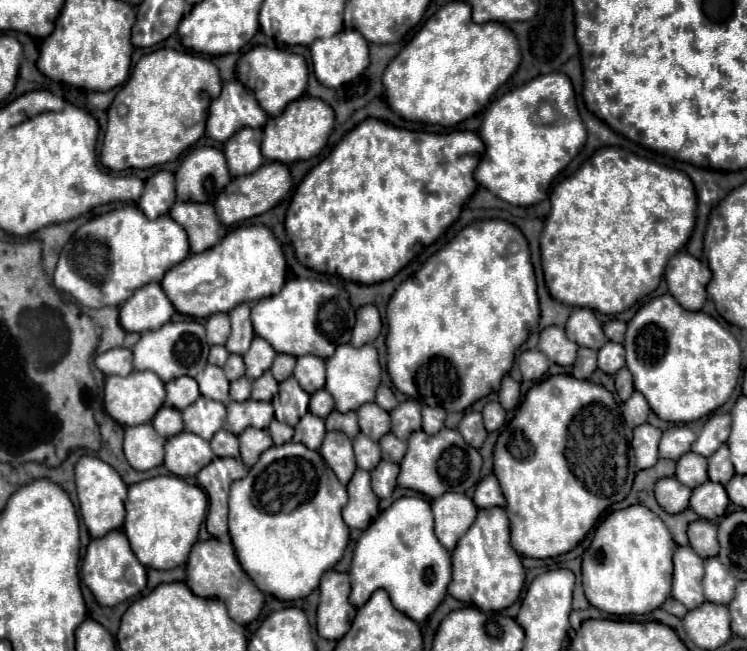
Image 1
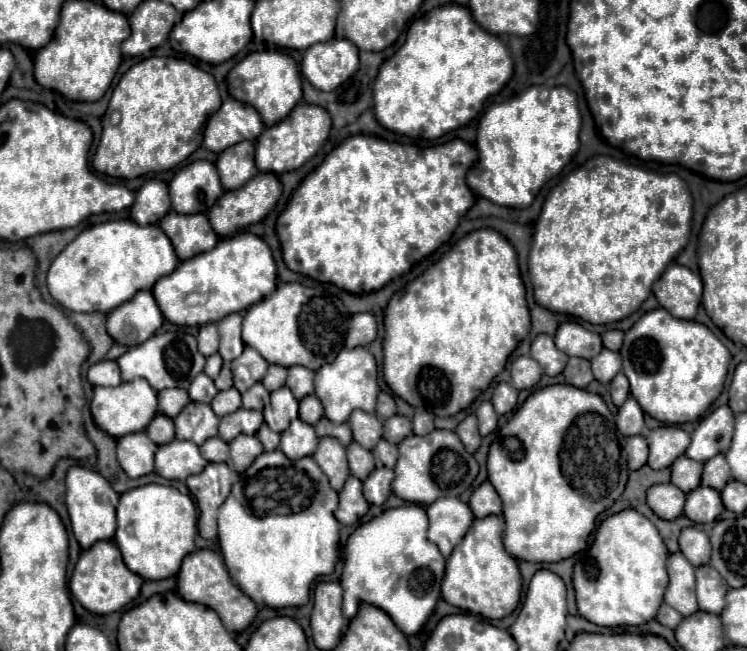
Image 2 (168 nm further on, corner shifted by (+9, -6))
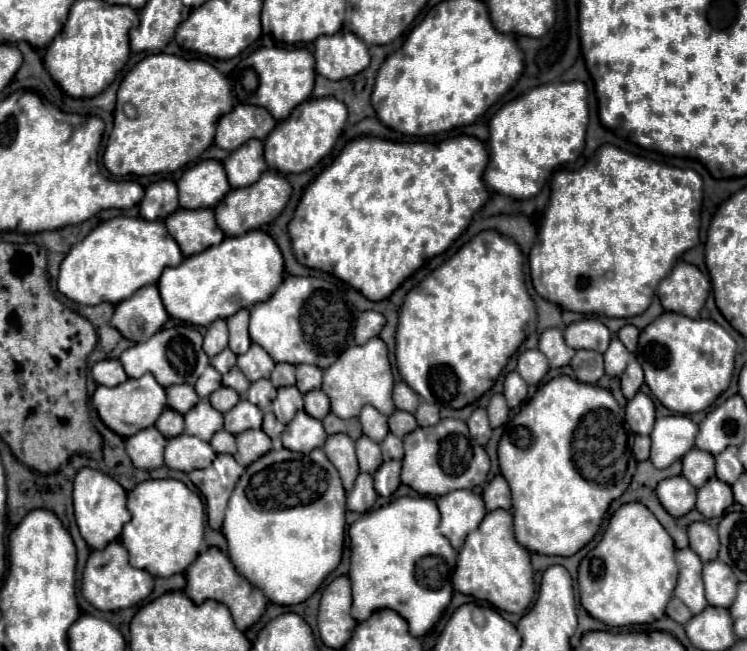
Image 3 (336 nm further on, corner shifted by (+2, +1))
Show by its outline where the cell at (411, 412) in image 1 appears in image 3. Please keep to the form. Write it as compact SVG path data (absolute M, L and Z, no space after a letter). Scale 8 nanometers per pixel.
M394 411L388 417L388 425L390 425L390 431L398 437L404 437L404 435L408 435L410 431L414 431L418 427L414 415L406 413L406 411Z

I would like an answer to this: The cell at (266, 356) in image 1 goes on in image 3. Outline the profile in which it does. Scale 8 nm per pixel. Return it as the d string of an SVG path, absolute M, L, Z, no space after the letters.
M256 343L250 345L250 349L244 355L238 355L238 367L246 375L248 381L258 381L258 379L268 379L272 369L274 369L272 357Z

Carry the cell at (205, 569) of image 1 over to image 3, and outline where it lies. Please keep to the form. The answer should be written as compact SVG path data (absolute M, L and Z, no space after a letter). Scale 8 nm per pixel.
M216 547L204 549L198 555L198 559L190 565L190 569L186 571L186 589L184 591L196 605L200 605L200 603L204 603L208 599L224 603L230 609L236 627L242 629L242 631L248 629L250 625L254 625L262 617L262 613L264 613L266 605L268 605L268 599L264 597L264 593L254 591L254 587L244 577L238 575L238 571L230 563L230 559Z

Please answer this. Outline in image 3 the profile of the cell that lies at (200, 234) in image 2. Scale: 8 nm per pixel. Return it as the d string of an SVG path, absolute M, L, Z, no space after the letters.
M178 209L166 217L166 229L174 241L178 241L182 253L194 255L210 245L218 245L224 239L222 229L218 229L212 209Z

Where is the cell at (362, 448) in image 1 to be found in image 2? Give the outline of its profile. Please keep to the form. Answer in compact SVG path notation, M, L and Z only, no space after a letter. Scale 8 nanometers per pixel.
M351 442L347 446L347 460L349 460L349 468L351 468L351 474L359 480L365 480L373 468L375 468L375 460L373 460L373 454L369 450L365 450L363 446Z

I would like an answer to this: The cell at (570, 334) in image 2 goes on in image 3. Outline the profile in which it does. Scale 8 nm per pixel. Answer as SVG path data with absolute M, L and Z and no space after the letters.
M584 319L568 325L564 339L572 349L590 349L604 353L610 343L610 331L598 319Z

